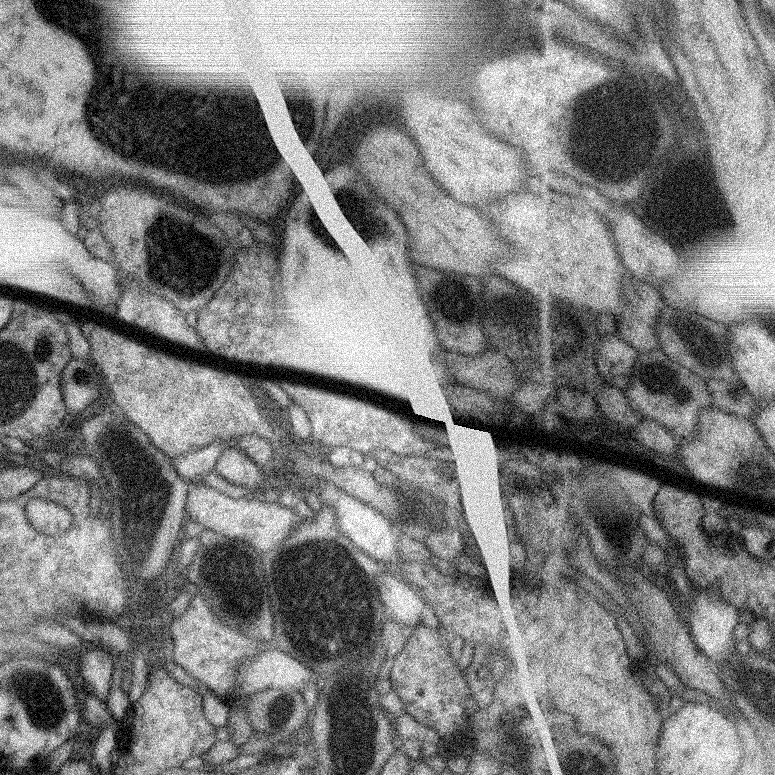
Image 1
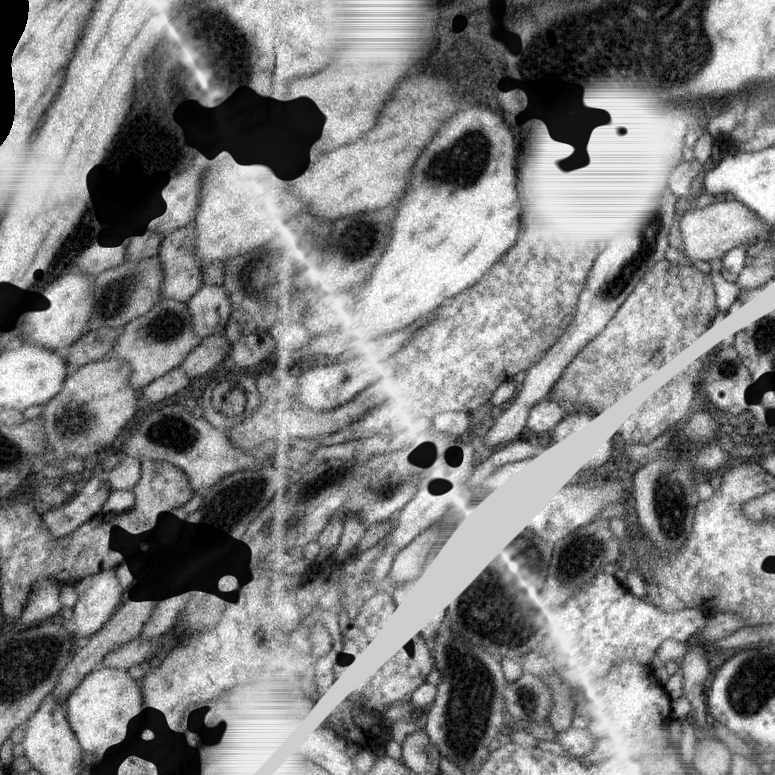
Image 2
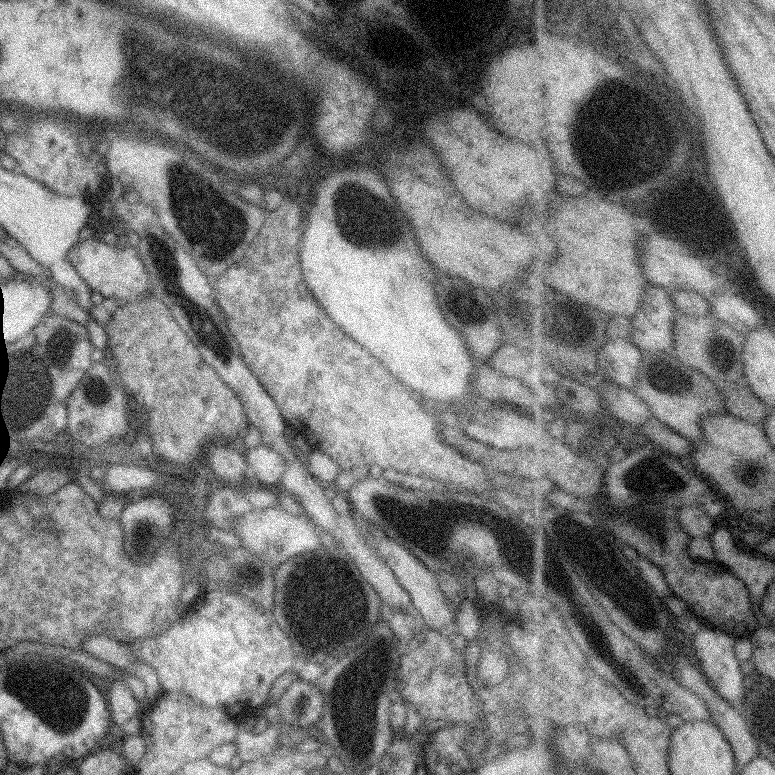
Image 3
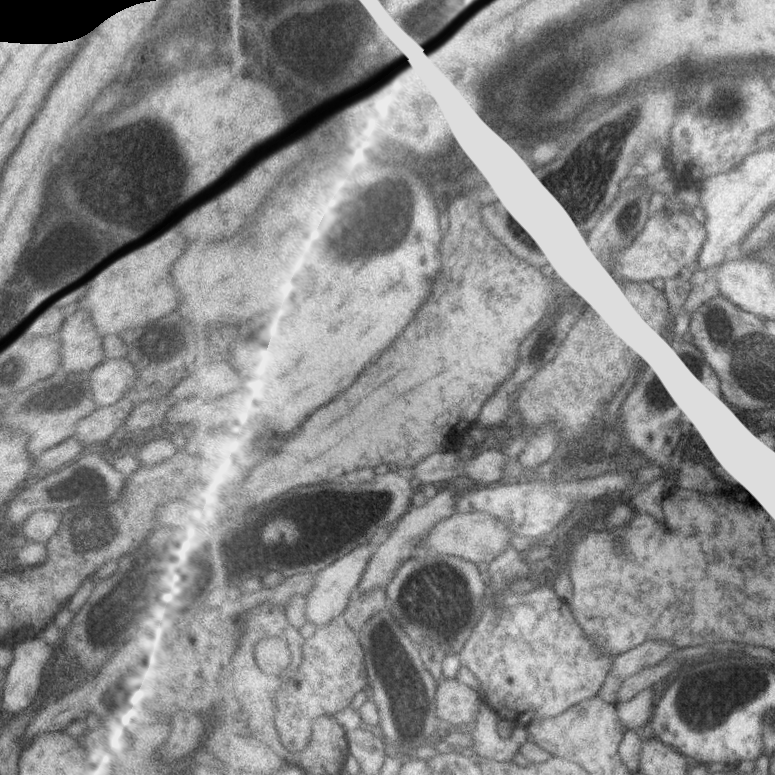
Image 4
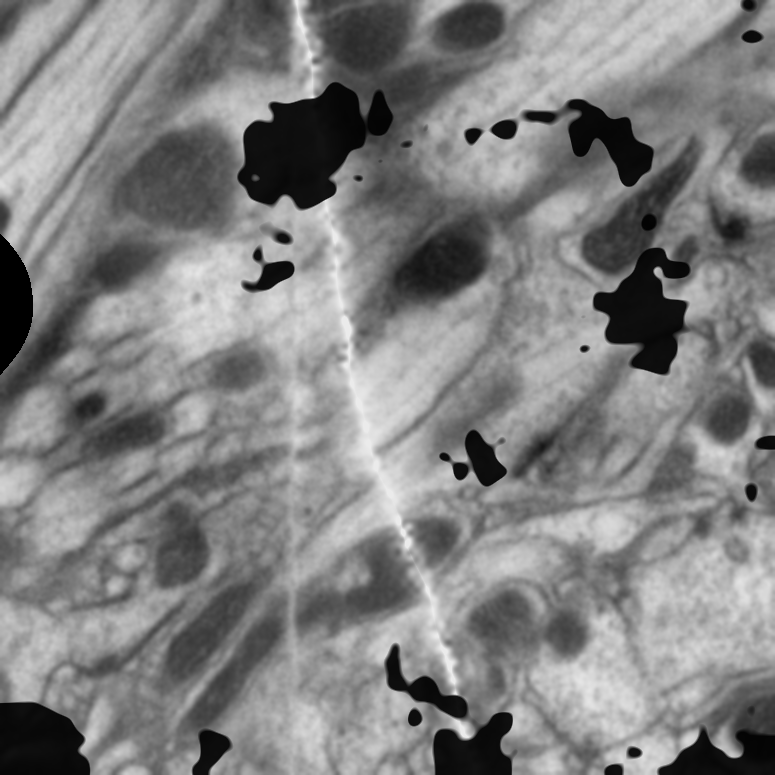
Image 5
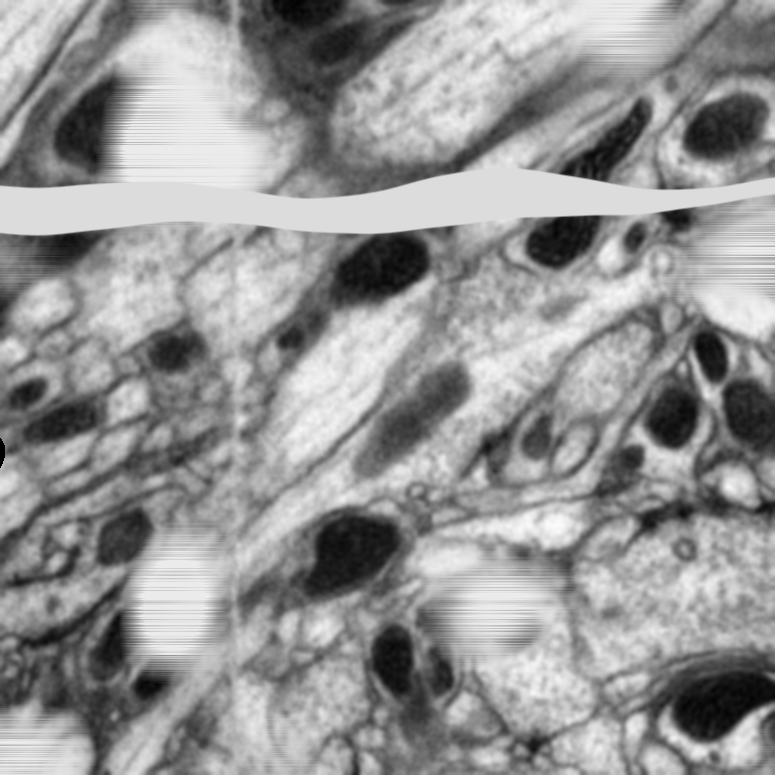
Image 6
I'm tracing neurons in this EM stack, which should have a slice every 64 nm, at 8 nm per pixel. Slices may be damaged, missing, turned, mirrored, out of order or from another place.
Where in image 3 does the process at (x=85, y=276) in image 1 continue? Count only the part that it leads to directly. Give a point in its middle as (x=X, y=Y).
(x=44, y=225)

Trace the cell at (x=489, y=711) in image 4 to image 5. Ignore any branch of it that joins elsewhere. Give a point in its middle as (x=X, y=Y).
(x=547, y=765)

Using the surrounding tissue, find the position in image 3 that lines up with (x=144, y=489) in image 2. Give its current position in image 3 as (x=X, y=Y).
(x=672, y=535)

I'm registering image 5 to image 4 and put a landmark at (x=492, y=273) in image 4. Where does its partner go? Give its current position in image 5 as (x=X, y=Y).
(x=571, y=297)

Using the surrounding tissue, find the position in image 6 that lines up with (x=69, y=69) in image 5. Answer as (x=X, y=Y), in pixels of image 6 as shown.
(x=12, y=7)

